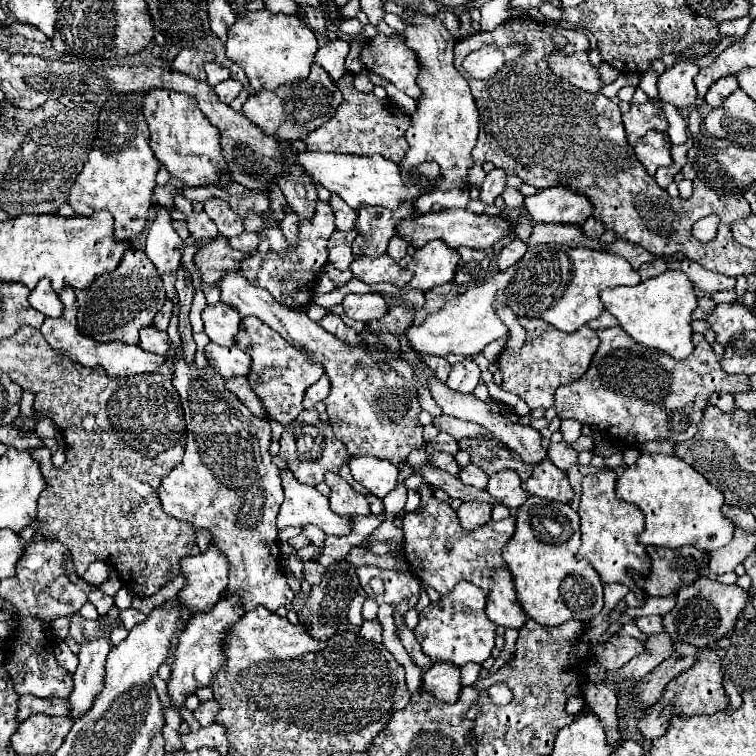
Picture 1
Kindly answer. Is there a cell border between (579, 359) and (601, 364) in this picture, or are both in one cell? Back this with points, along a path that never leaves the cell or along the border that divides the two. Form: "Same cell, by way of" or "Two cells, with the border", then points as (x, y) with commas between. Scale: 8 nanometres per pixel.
Two cells, with the border (554, 408), (556, 389), (559, 389), (562, 385), (577, 381), (588, 370), (592, 357), (600, 344), (597, 330)

